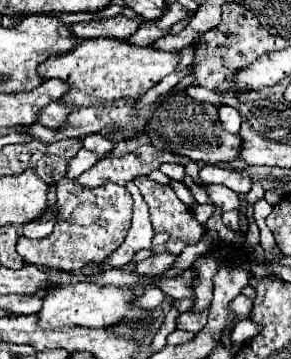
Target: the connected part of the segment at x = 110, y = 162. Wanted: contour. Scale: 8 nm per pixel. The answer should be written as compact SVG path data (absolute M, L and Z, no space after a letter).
M142 145L140 151L134 153L126 153L126 155L112 155L112 157L104 157L100 159L94 167L90 167L88 171L84 171L76 183L84 185L84 187L98 187L104 185L106 181L124 185L126 181L132 181L134 177L140 175L148 175L150 171L158 169L160 163L180 163L180 165L188 165L190 157L184 155L176 155L176 153L164 153L158 149L152 149L152 145Z

